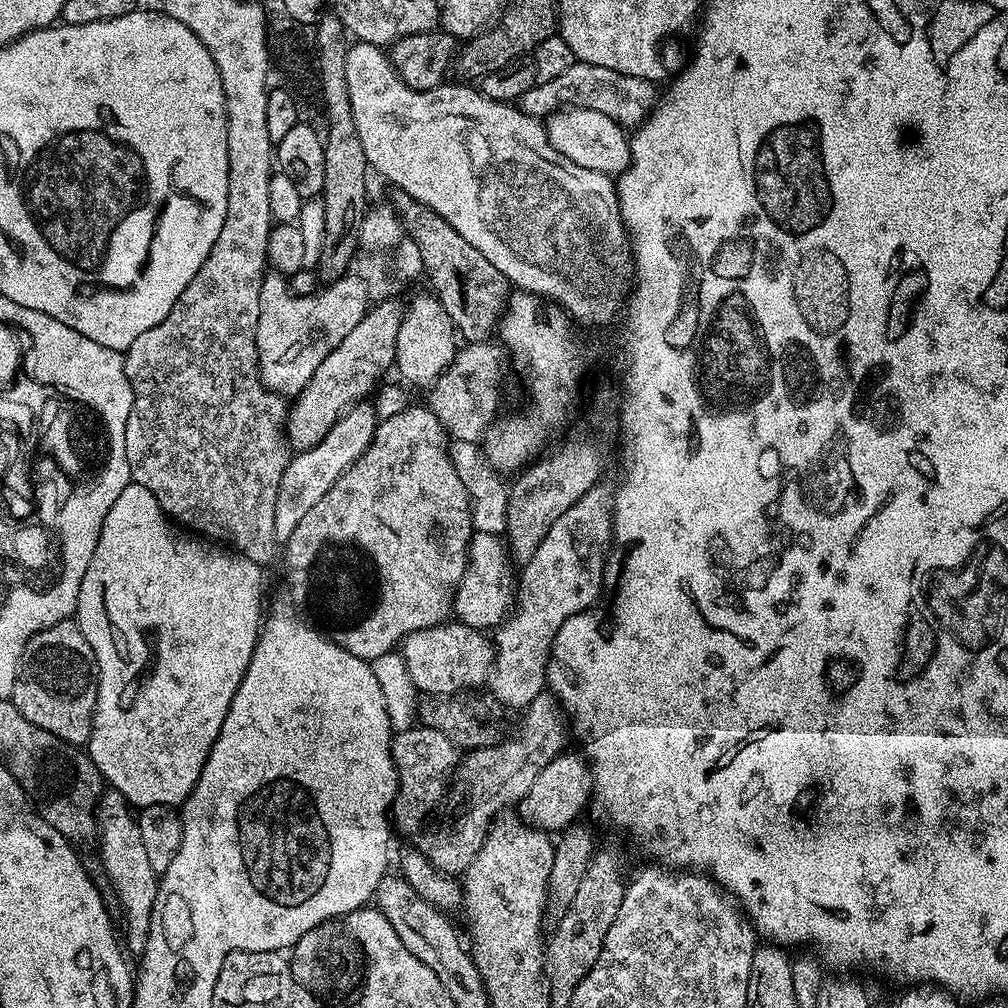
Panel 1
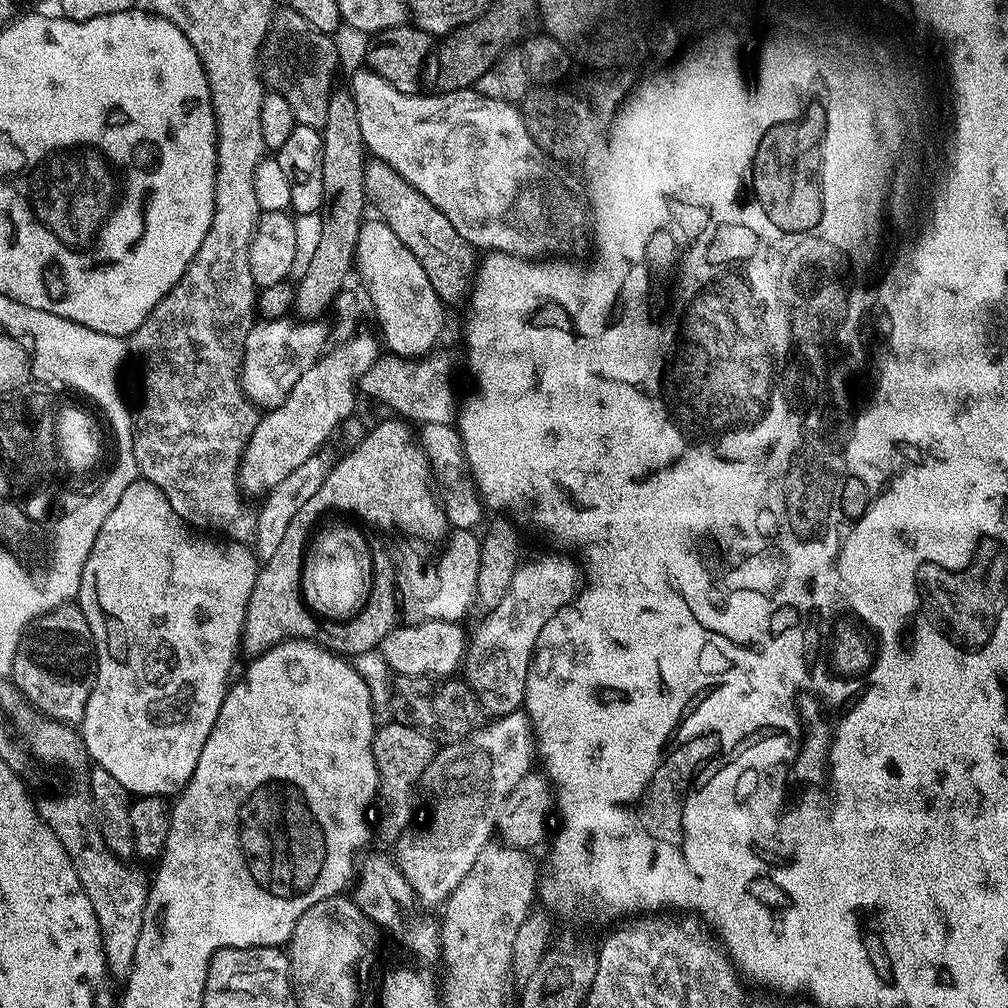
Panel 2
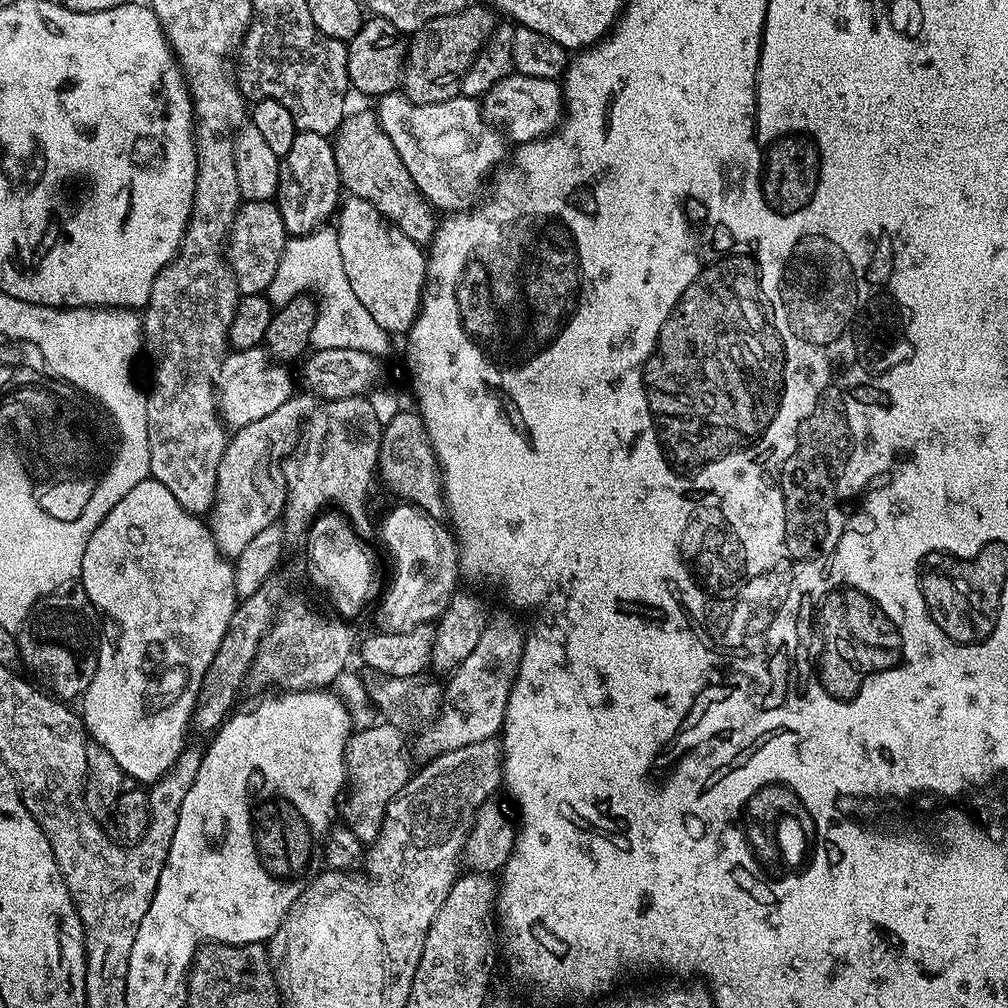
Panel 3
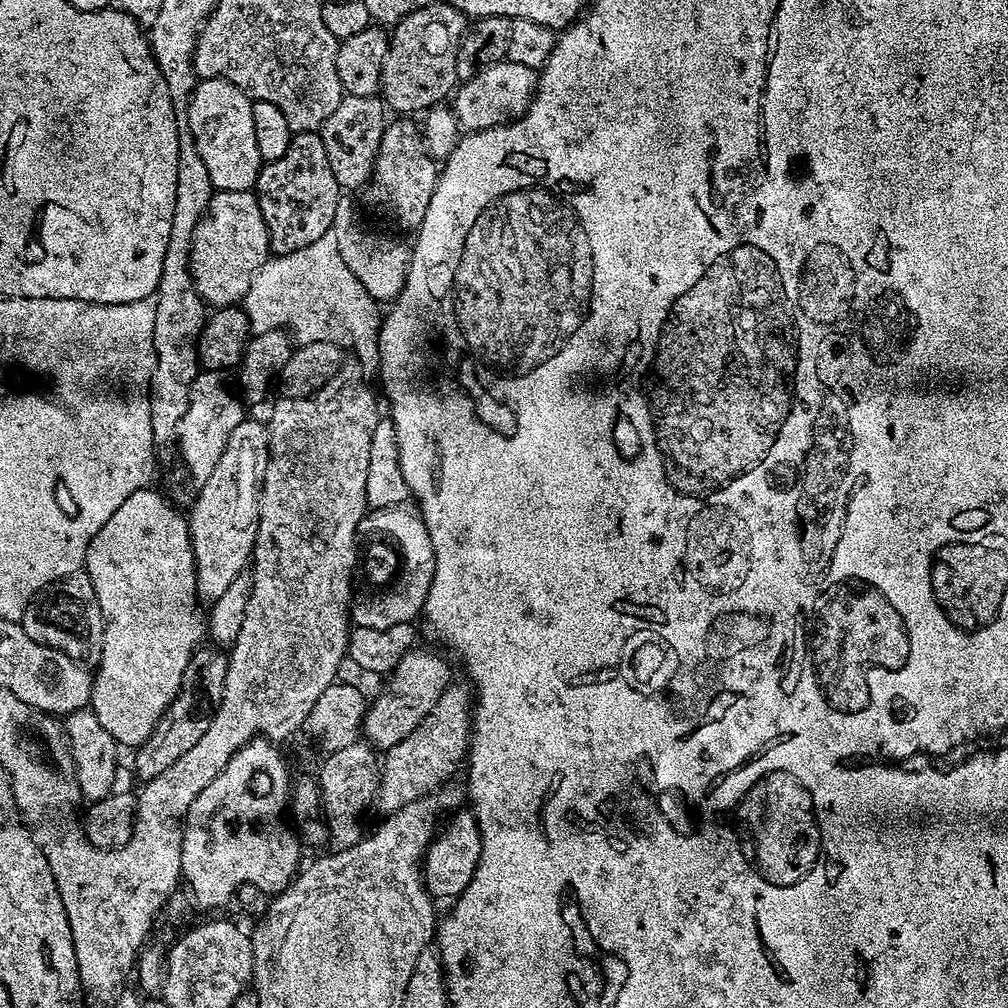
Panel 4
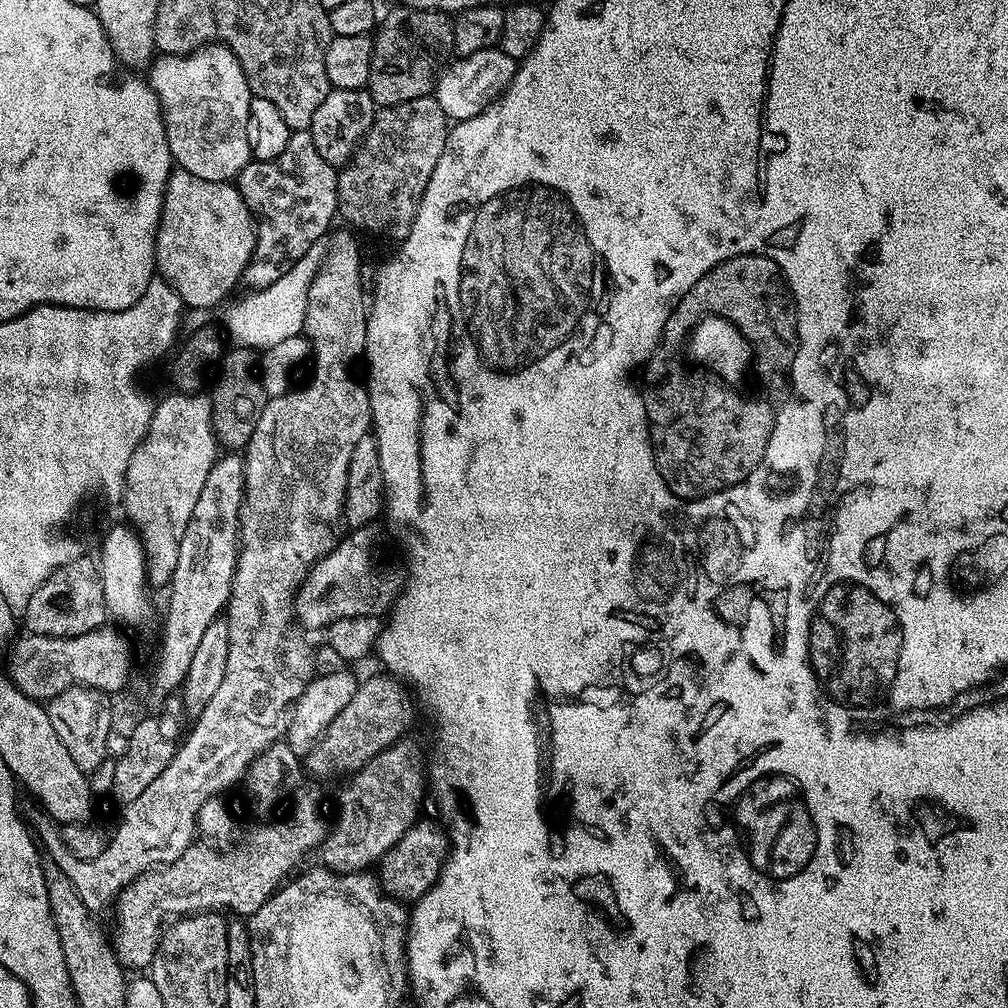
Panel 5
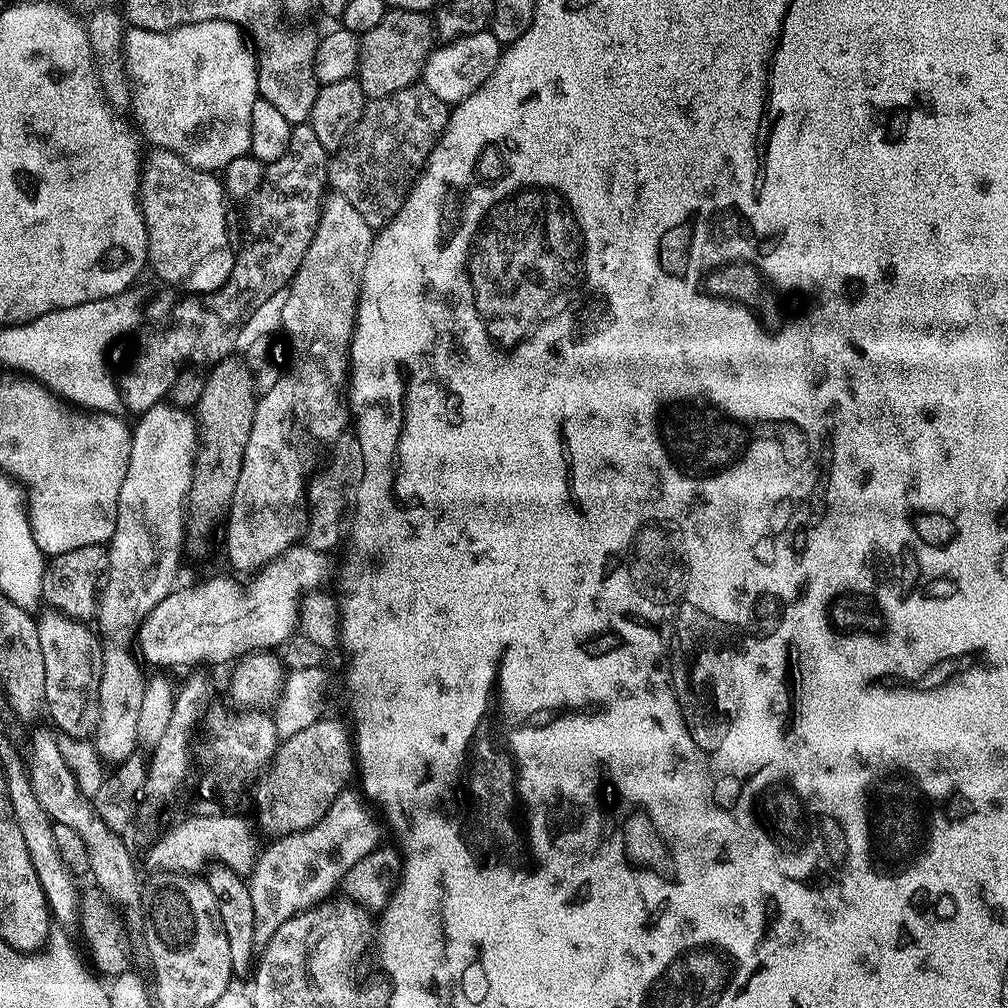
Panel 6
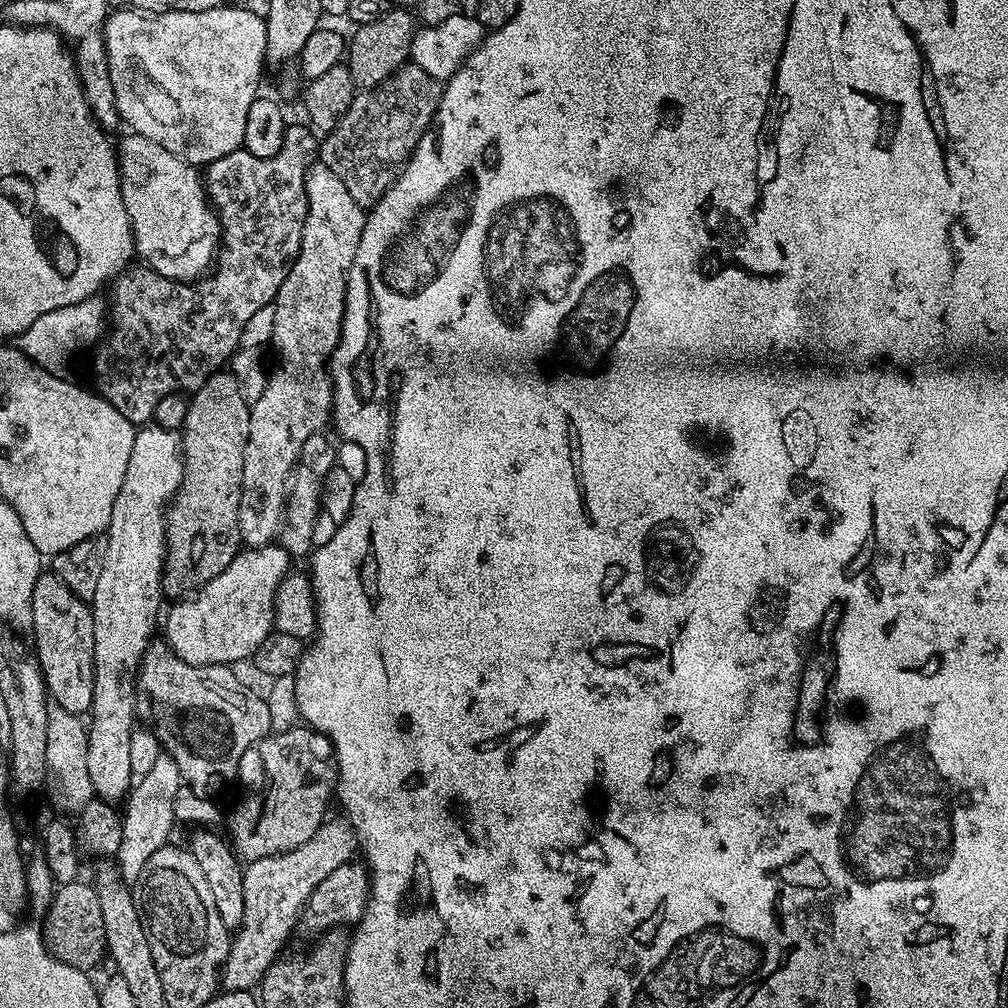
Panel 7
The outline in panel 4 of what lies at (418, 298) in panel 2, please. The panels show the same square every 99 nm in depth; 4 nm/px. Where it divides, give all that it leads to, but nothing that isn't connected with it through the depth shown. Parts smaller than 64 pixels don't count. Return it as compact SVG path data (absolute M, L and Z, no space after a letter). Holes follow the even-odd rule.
M348 198L338 202L338 210L334 210L332 233L338 237L338 250L342 254L342 262L350 266L350 274L366 286L366 290L377 302L395 301L402 290L404 279L408 273L410 252L403 248L392 236L383 236L380 232L368 232L368 224L360 217L356 204Z

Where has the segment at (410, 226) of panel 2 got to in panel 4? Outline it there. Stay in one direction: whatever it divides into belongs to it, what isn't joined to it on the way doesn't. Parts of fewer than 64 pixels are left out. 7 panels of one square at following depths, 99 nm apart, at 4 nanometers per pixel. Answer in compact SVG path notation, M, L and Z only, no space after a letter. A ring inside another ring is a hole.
M344 95L338 102L334 114L326 118L319 130L322 146L326 146L326 158L330 162L330 170L334 170L334 178L341 189L363 189L372 177L374 162L378 154L378 146L382 142L382 134L386 127L386 105L379 95L349 96Z

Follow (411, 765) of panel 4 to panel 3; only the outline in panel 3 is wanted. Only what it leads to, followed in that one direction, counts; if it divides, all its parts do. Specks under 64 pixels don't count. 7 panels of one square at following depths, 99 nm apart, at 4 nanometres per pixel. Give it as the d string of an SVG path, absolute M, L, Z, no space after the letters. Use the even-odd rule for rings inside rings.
M508 616L489 623L478 638L478 646L474 646L470 655L447 677L449 680L443 689L439 715L415 737L414 752L421 756L421 761L427 762L444 752L458 750L458 746L493 739L503 729L506 706L524 653L525 639L525 629L520 629Z

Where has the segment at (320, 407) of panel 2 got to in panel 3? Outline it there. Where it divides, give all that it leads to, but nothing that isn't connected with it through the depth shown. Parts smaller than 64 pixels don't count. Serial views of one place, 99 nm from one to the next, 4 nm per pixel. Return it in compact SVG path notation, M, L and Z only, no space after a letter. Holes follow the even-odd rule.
M294 394L274 414L266 414L266 418L258 418L258 422L250 422L250 426L242 426L231 433L226 450L222 454L222 462L218 462L218 478L216 479L216 501L210 513L210 529L218 550L226 557L235 558L242 554L242 549L251 542L266 526L277 523L284 510L284 473L281 465L276 464L276 444L283 442L287 436L295 437L303 421L307 420L318 407L318 400L312 394Z

